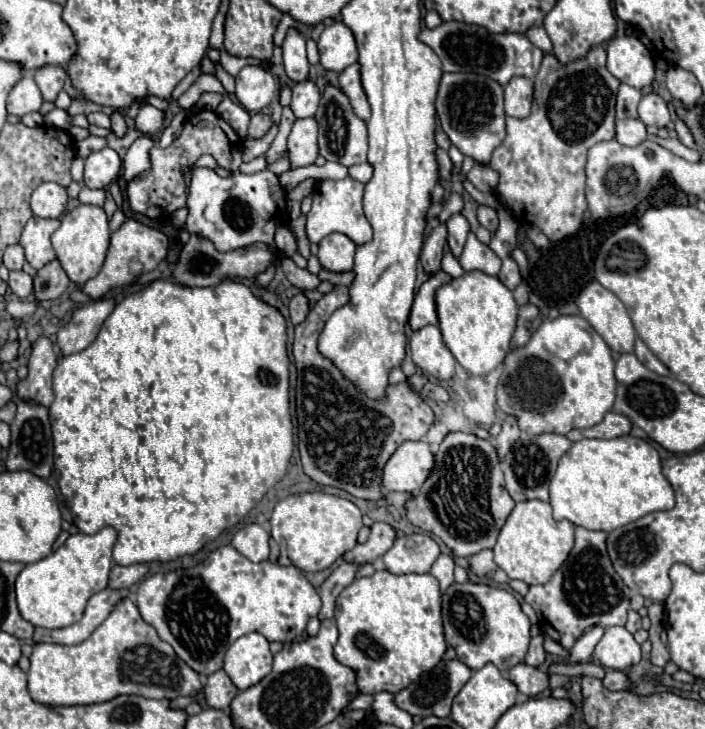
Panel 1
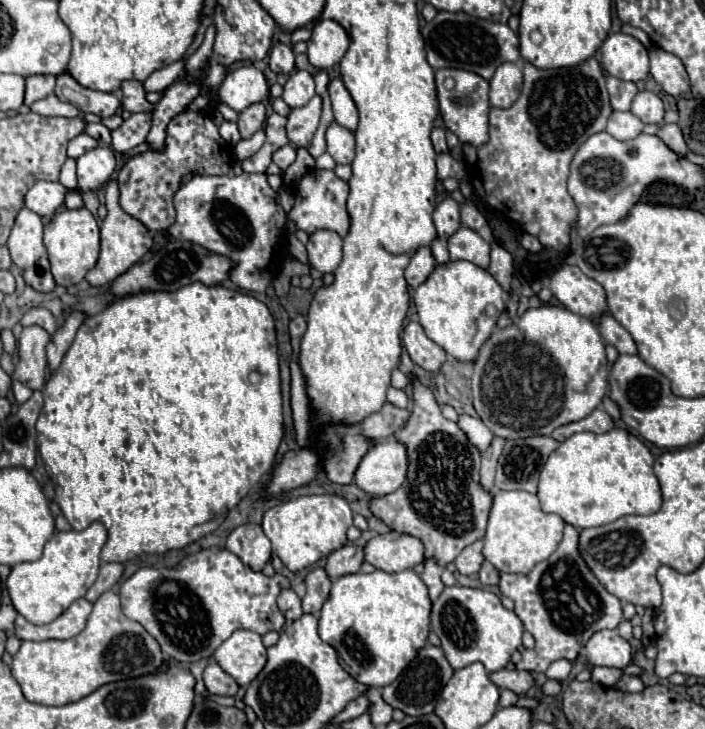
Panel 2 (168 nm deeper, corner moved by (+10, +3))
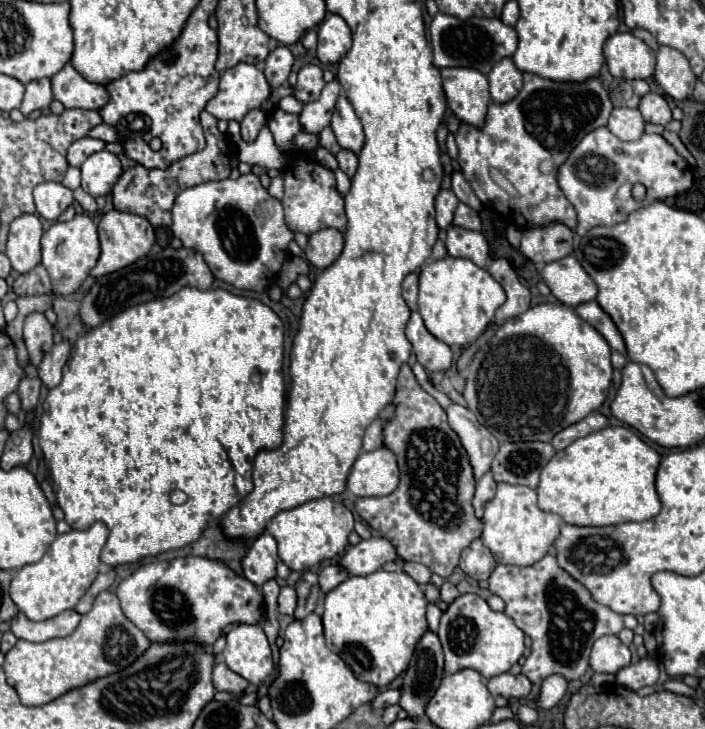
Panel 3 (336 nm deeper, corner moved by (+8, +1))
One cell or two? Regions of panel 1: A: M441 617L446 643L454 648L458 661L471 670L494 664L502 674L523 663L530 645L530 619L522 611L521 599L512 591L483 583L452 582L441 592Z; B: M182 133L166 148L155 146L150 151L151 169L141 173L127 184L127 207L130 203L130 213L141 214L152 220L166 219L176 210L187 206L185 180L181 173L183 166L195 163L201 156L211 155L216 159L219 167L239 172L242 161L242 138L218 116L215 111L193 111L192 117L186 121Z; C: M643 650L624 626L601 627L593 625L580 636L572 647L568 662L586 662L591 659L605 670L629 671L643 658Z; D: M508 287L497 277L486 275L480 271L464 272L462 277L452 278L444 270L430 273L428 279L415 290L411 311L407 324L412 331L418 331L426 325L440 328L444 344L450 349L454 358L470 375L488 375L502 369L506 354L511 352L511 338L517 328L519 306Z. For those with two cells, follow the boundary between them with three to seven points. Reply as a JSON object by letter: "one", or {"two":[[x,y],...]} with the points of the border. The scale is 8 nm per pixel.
{"A":"one","B":"one","C":{"two":[[605,628],[593,648],[592,658]]},"D":{"two":[[452,278],[449,283],[444,284],[435,293],[437,325]]}}

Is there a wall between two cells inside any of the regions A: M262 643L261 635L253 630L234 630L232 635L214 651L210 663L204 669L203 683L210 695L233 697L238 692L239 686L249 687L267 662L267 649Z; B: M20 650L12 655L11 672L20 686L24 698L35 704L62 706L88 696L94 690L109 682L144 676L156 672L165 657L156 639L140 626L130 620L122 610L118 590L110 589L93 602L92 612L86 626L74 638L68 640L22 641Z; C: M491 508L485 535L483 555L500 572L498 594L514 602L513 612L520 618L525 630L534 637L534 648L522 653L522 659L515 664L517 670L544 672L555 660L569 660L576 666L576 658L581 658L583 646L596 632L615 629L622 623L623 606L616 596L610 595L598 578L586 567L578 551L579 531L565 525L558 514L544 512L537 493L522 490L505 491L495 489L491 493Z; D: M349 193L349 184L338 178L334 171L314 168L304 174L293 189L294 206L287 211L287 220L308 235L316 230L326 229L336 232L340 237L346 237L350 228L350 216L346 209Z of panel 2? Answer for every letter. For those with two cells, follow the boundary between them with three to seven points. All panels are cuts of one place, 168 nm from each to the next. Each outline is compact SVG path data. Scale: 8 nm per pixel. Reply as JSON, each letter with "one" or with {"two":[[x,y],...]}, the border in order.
{"A":{"two":[[212,657],[226,671],[239,685]]},"B":"one","C":{"two":[[565,525],[562,530],[561,540],[552,553],[531,570],[525,573],[500,572]]},"D":"one"}

